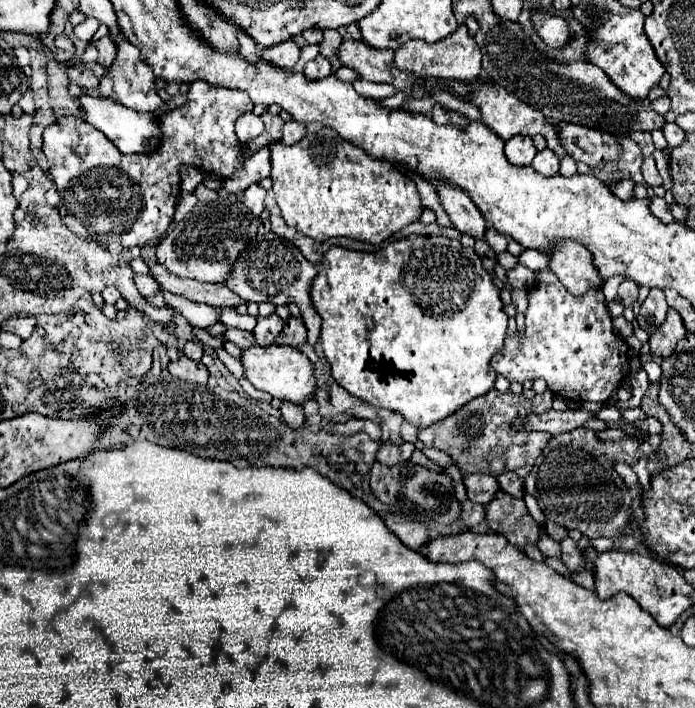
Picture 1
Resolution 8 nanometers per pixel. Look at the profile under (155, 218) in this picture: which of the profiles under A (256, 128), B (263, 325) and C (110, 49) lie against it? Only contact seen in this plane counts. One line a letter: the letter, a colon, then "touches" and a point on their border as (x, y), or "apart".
A: touches (234, 127)
B: apart
C: apart

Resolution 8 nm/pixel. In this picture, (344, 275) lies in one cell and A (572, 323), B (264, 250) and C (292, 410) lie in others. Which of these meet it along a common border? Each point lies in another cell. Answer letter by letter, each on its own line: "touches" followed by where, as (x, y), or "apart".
A: touches (495, 355)
B: touches (314, 306)
C: apart

